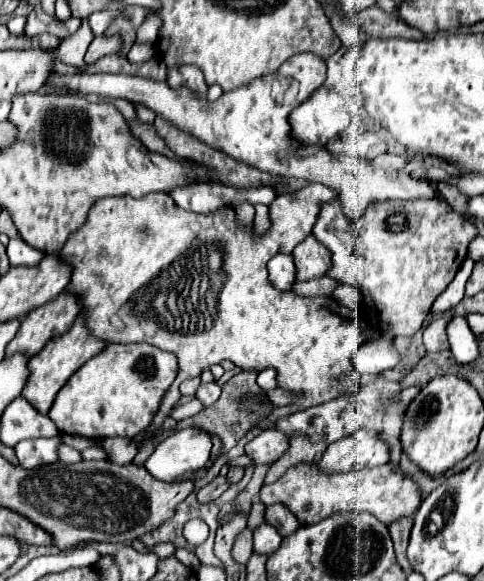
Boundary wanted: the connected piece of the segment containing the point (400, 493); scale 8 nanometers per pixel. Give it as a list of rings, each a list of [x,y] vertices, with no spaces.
[[[299,463],[289,467],[275,483],[261,487],[261,501],[265,505],[285,505],[297,521],[307,527],[319,523],[333,513],[345,511],[367,511],[383,521],[387,527],[403,517],[413,517],[421,503],[419,485],[401,473],[399,465],[385,463],[371,469],[357,469],[351,473],[323,473],[315,463]]]

